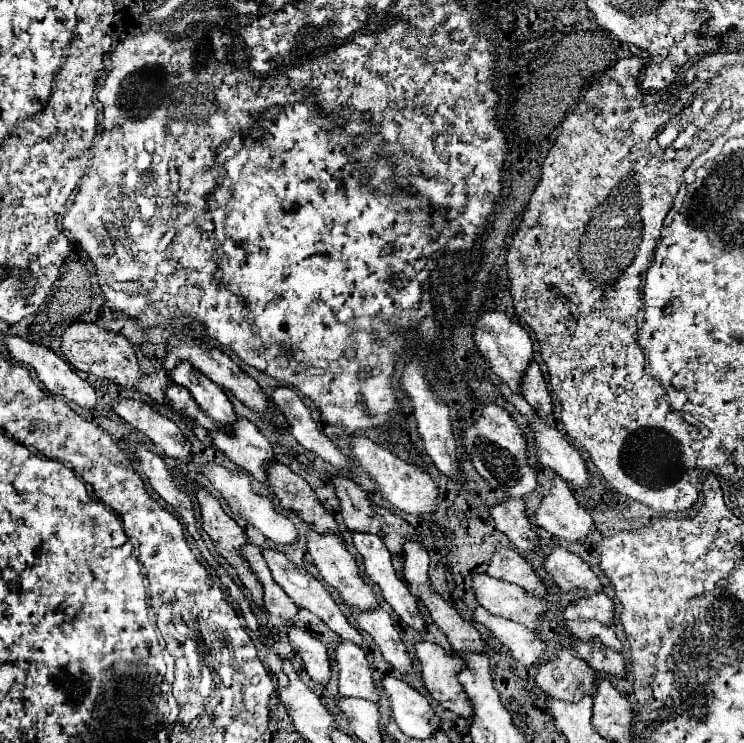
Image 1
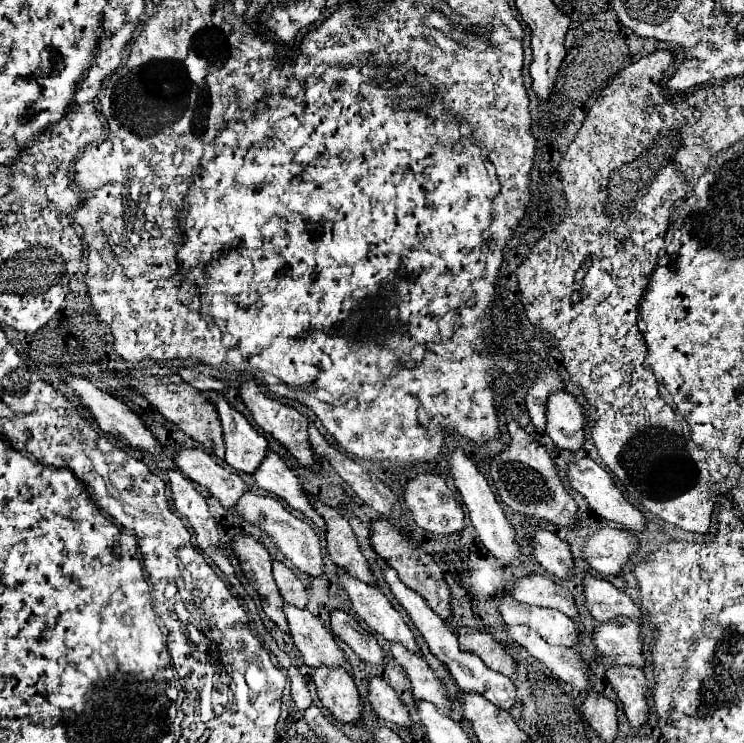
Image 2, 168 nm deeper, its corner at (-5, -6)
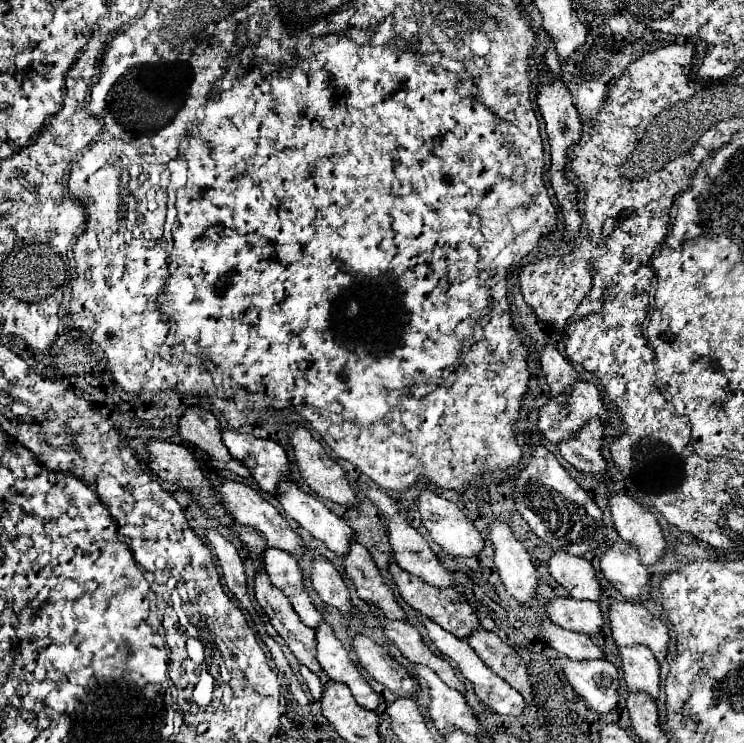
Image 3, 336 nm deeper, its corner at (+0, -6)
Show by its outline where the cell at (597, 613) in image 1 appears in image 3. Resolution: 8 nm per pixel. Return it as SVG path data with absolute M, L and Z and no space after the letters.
M644 645L636 647L620 647L622 671L628 691L644 691L654 701L660 695L660 667L652 651Z

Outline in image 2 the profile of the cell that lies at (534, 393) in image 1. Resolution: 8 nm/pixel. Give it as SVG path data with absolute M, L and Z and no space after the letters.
M555 391L547 399L547 435L559 449L577 451L583 445L585 415L581 405L569 393Z

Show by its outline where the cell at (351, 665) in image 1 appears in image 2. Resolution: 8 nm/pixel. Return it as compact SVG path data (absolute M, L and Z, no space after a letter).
M369 677L367 689L369 689L367 701L371 703L371 709L379 719L401 727L409 727L411 721L407 715L407 707L399 701L395 691L381 677Z

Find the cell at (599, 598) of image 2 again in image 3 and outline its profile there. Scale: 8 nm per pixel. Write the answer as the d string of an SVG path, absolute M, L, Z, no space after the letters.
M614 601L610 605L610 627L618 647L646 645L658 661L668 653L668 625L654 617L642 603Z

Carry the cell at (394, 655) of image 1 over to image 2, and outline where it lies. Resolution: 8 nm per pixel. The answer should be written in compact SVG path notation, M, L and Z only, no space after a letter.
M391 643L391 655L405 669L405 673L411 681L411 687L413 687L413 695L417 699L431 701L433 705L437 705L439 711L445 711L445 713L451 709L445 687L437 681L437 677L433 675L431 667L425 663L423 657L415 655L401 643Z

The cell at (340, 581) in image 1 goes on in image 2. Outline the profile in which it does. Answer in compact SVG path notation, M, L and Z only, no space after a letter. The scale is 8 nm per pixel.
M339 569L339 583L347 591L353 611L379 635L387 641L401 641L413 653L419 653L411 629L405 625L401 613L393 609L389 599L369 583L361 583L357 577L351 577L345 569Z

